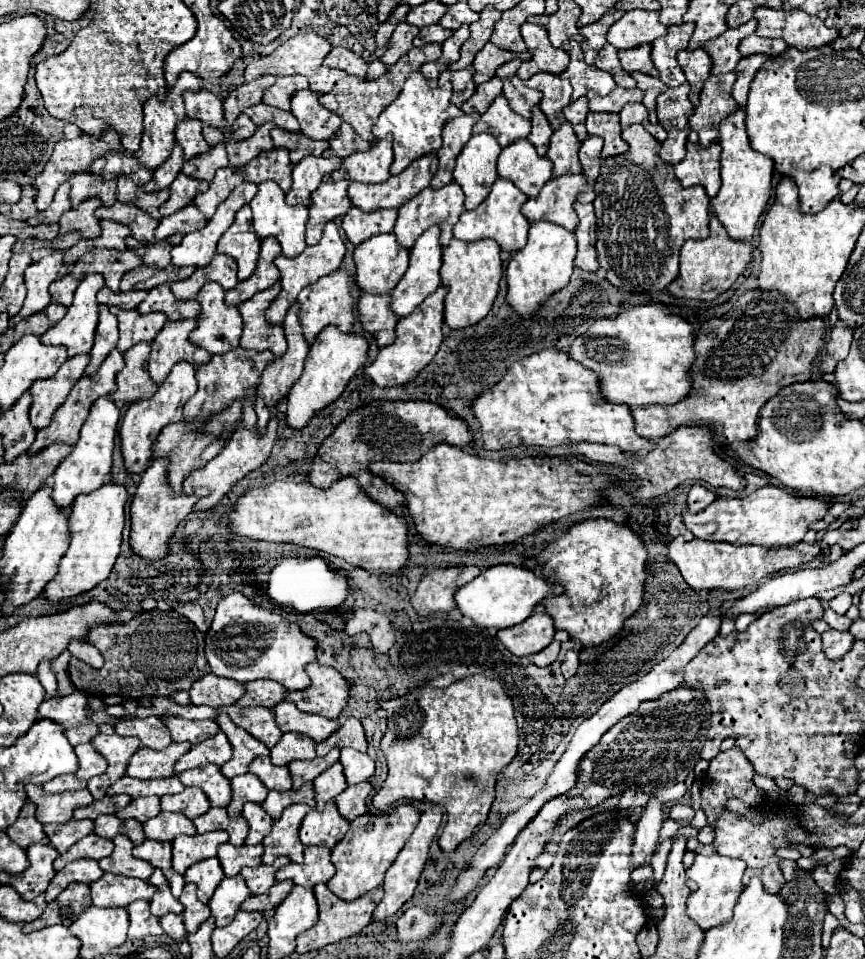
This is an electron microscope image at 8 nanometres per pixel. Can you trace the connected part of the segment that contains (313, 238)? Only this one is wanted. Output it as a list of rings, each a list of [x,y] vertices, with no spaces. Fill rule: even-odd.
[[[340,179],[334,183],[320,183],[318,189],[312,193],[312,205],[310,205],[310,219],[306,223],[306,243],[316,245],[322,237],[322,229],[328,221],[332,221],[338,215],[346,215],[350,203],[350,197],[346,195],[348,179]]]

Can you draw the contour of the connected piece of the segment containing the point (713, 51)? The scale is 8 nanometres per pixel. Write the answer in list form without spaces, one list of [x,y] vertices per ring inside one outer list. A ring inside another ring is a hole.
[[[750,19],[744,25],[738,25],[734,29],[724,31],[720,37],[710,39],[704,43],[704,49],[708,51],[708,55],[712,57],[714,65],[712,65],[712,75],[718,73],[728,73],[734,71],[736,63],[740,61],[740,51],[738,51],[738,43],[746,37],[752,35],[756,29],[756,19]]]

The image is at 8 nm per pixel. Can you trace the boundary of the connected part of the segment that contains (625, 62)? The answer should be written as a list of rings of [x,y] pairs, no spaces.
[[[642,45],[642,47],[634,47],[634,51],[620,51],[622,69],[628,73],[642,71],[642,73],[656,77],[658,69],[654,67],[654,63],[650,59],[650,49],[652,49],[650,45]]]

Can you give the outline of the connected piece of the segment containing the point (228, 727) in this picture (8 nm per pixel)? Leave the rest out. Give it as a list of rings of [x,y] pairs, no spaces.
[[[218,715],[216,723],[220,725],[220,729],[226,733],[234,755],[230,761],[226,761],[220,771],[224,777],[232,779],[236,775],[242,775],[248,771],[248,765],[252,763],[252,759],[260,757],[260,755],[270,755],[270,749],[264,743],[258,743],[258,739],[254,739],[248,731],[244,731],[242,727],[234,725],[232,719],[228,715]]]

